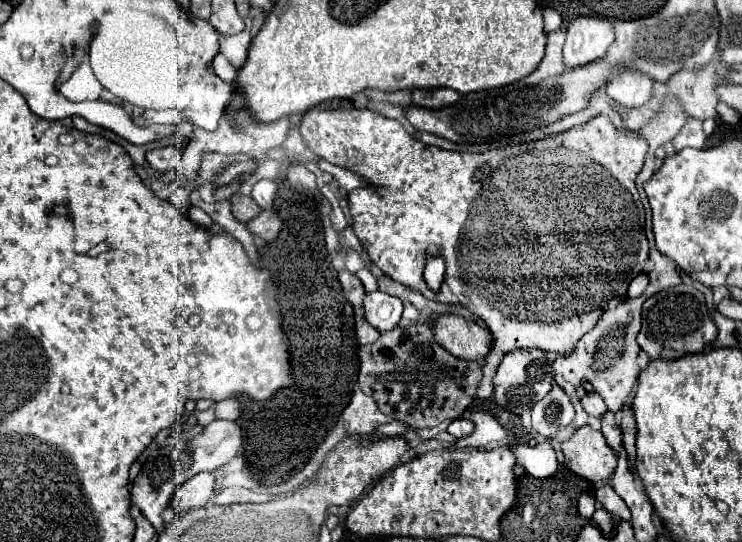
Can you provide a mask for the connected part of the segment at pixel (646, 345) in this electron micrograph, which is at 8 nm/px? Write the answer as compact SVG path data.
M690 285L664 289L648 297L642 305L642 329L638 333L638 345L648 353L650 359L654 357L676 359L686 353L700 353L704 351L706 345L710 345L716 339L716 335L718 329L708 313L704 295Z

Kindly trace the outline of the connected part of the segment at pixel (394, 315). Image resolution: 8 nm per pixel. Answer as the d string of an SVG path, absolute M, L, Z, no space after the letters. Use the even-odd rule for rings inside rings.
M382 291L366 293L364 297L364 317L370 325L374 325L378 331L390 331L398 325L402 315L402 301L398 297L392 297Z

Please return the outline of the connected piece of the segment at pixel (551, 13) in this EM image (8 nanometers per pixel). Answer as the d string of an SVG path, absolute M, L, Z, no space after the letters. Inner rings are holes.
M546 7L543 10L543 20L546 33L556 31L556 29L560 29L560 25L562 25L562 17L560 17L560 13L551 7Z

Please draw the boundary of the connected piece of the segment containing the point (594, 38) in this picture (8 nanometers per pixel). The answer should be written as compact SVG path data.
M578 17L566 29L564 65L566 71L602 59L614 43L614 21L600 17Z

